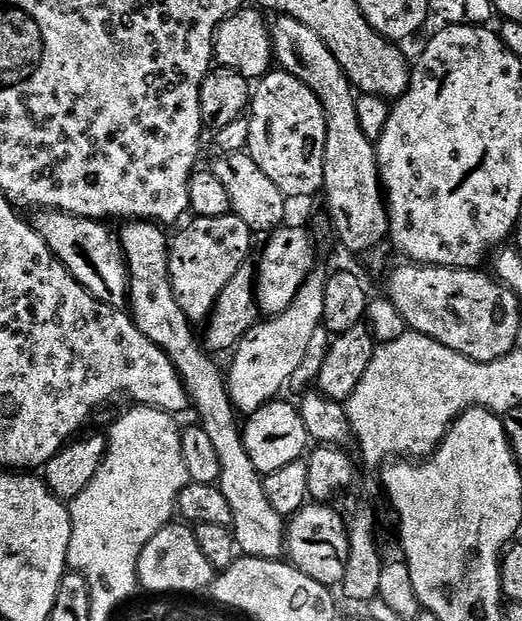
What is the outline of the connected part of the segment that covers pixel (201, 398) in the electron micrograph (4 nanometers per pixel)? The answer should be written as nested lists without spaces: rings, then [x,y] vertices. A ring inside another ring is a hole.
[[[130,221],[119,230],[121,252],[129,269],[128,309],[137,323],[139,332],[147,336],[171,360],[183,380],[192,409],[197,409],[199,425],[211,440],[215,456],[219,456],[220,487],[227,504],[231,504],[233,517],[233,539],[242,555],[251,558],[280,559],[285,554],[286,519],[267,500],[263,476],[251,464],[240,425],[233,423],[235,411],[229,399],[227,378],[212,362],[210,351],[193,335],[194,323],[183,316],[183,308],[175,300],[173,285],[169,279],[170,235],[164,234],[162,227],[155,222]]]

